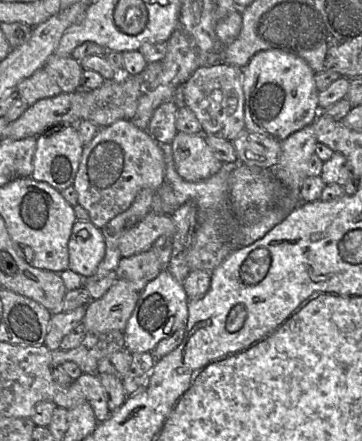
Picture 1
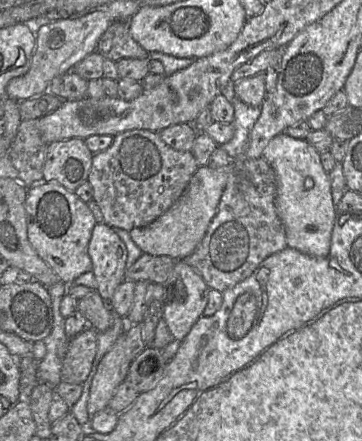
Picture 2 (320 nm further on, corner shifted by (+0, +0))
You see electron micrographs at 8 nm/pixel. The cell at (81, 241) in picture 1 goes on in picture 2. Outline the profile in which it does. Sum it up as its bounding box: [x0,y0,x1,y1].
[88,223,127,303]

